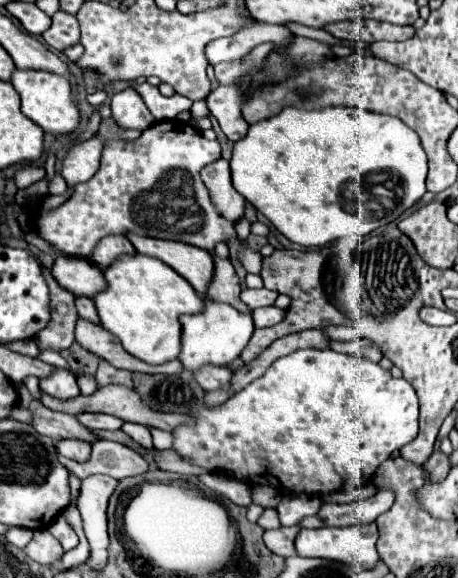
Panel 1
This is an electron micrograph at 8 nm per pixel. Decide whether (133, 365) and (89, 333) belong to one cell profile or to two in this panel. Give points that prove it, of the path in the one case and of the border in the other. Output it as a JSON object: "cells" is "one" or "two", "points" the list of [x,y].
{"cells":"one","points":[[107,355]]}

